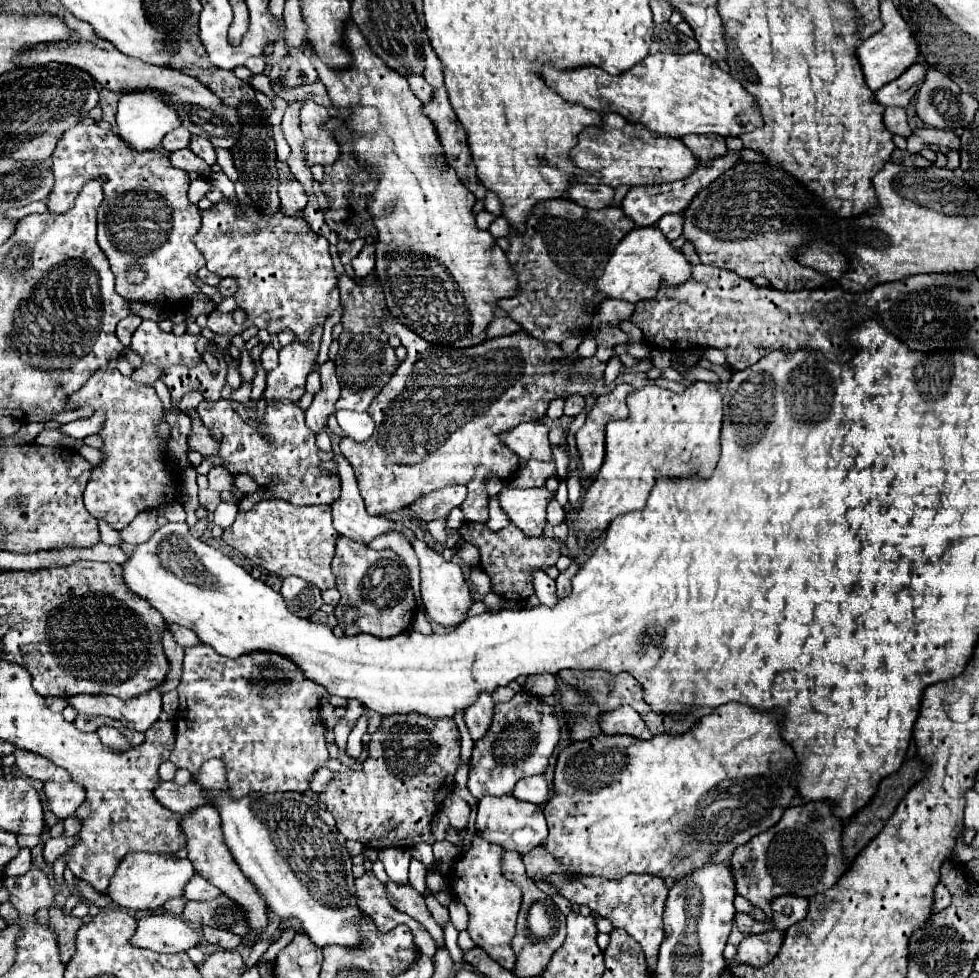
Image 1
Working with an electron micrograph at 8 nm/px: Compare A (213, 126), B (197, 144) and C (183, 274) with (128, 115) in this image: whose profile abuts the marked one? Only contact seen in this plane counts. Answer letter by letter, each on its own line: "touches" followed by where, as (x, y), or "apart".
A: touches (159, 96)
B: apart
C: touches (131, 147)

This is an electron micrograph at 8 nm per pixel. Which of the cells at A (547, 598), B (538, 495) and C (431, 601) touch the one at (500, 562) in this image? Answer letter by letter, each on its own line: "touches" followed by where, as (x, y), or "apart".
A: touches (532, 579)
B: touches (524, 532)
C: apart

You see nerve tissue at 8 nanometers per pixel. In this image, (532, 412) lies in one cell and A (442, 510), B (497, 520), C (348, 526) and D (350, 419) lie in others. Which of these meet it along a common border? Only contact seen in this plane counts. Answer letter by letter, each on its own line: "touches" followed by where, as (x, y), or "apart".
A: touches (445, 487)
B: touches (487, 511)
C: touches (358, 486)
D: touches (370, 436)

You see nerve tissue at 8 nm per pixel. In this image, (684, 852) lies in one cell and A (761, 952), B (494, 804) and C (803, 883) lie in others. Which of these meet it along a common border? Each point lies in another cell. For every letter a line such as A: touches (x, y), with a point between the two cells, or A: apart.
A: apart
B: touches (546, 823)
C: touches (758, 834)

